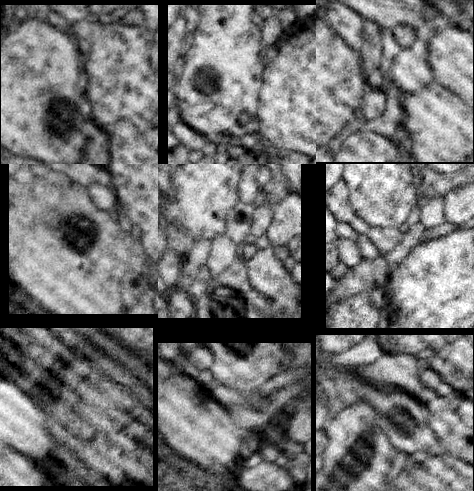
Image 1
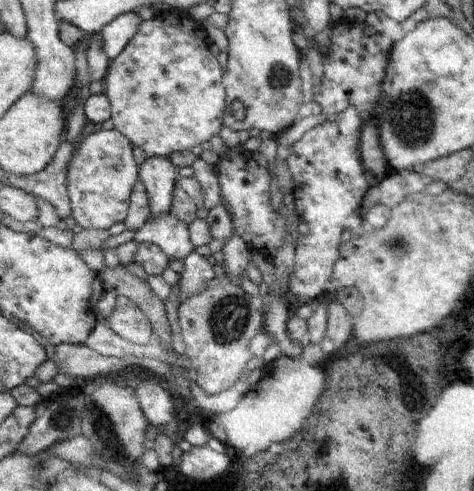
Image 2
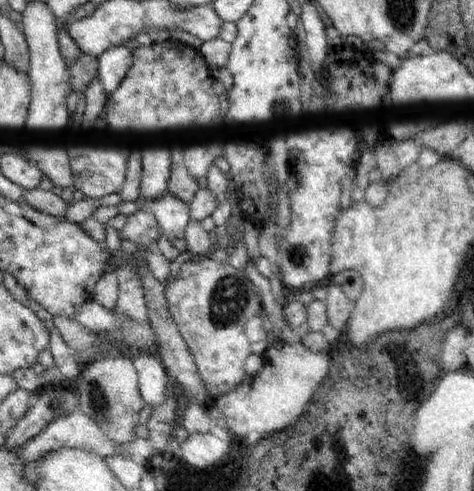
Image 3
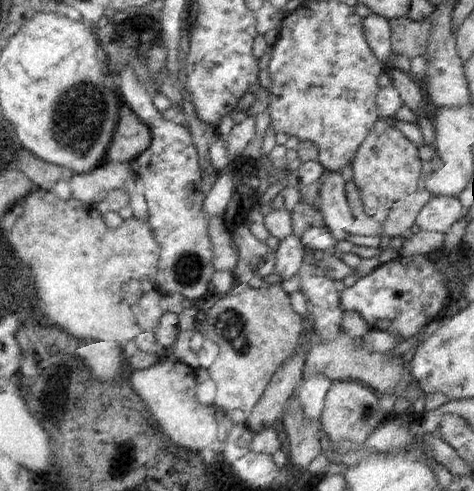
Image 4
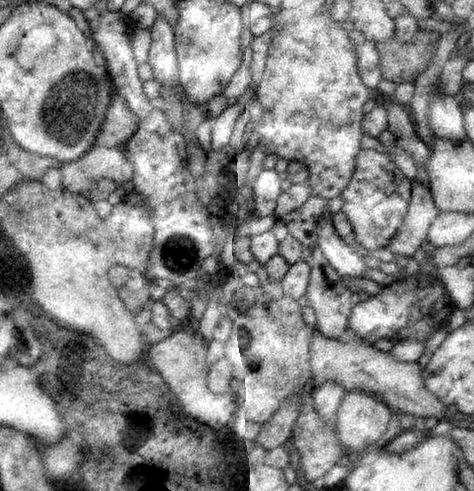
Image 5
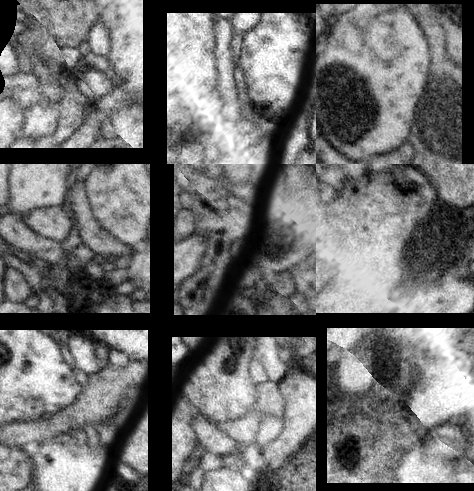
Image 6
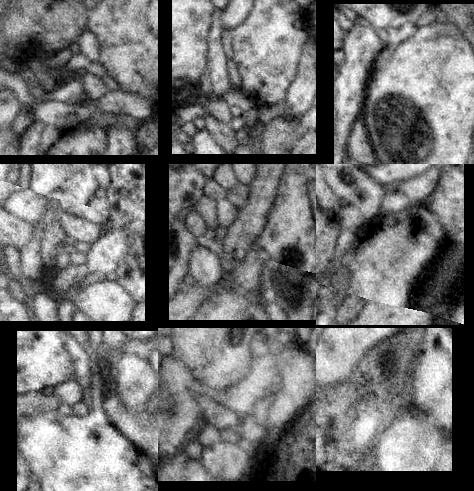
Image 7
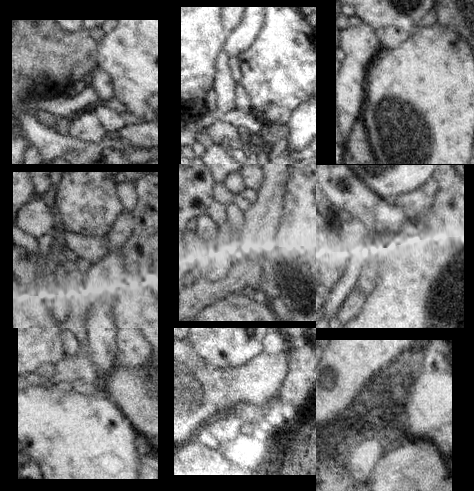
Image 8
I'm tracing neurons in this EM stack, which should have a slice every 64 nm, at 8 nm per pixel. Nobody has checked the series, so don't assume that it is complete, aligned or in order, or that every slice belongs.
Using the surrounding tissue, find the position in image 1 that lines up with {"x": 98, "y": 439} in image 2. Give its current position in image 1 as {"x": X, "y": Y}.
{"x": 373, "y": 447}

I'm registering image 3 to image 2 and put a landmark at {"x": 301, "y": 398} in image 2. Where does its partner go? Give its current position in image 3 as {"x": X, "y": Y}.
{"x": 301, "y": 386}

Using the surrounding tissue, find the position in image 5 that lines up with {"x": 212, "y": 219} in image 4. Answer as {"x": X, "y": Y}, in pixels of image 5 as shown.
{"x": 200, "y": 205}

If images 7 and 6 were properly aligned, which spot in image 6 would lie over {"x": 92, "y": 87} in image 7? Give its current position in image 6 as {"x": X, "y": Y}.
{"x": 100, "y": 84}

